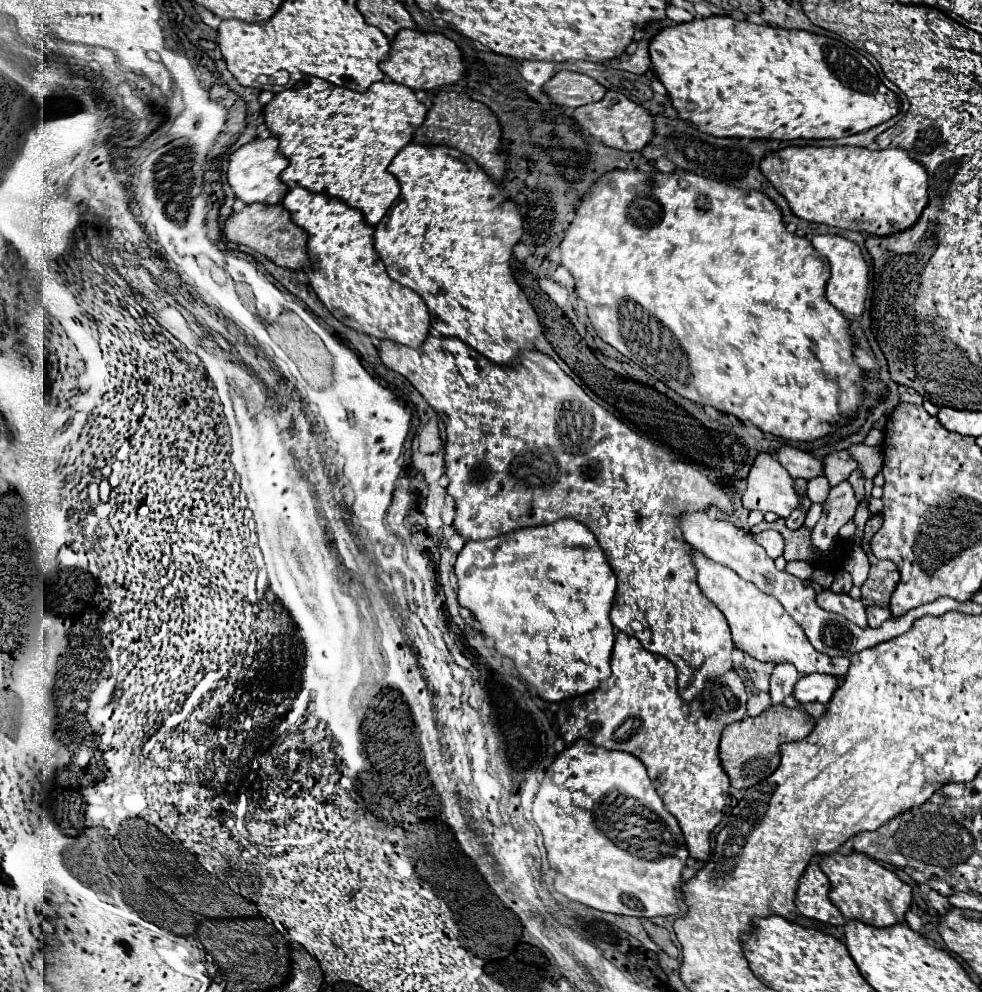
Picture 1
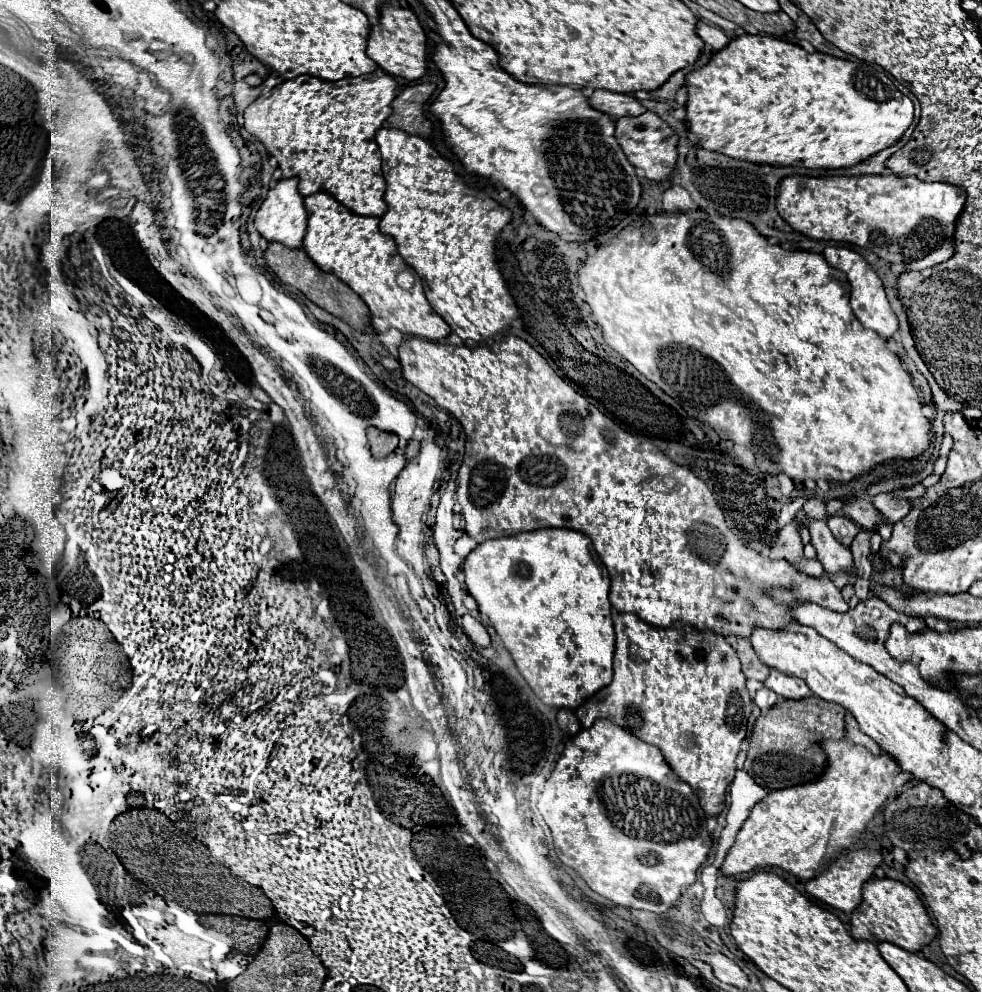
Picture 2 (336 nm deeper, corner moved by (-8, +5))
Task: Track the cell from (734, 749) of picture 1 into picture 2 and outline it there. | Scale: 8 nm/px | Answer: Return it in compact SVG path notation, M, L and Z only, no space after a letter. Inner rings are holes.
M814 695L798 701L784 699L776 703L754 723L744 771L748 771L748 775L766 791L784 789L816 779L826 763L824 751L818 743L822 739L844 737L844 715L846 711L840 705L824 703Z

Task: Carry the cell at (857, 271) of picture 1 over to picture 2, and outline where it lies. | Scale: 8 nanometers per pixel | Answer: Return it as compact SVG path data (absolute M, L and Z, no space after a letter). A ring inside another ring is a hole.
M826 247L824 257L834 269L838 269L838 271L842 271L846 275L846 279L848 279L848 283L852 287L850 289L850 307L852 307L856 319L866 329L876 331L884 339L890 339L898 329L898 319L890 309L890 303L888 303L888 297L886 297L886 291L884 291L884 285L882 285L880 277L872 271L868 261L860 253L848 249L848 247Z

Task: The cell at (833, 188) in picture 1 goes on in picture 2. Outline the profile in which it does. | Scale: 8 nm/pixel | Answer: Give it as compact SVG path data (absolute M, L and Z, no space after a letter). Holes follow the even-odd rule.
M894 173L856 177L790 175L780 181L776 197L778 213L792 229L812 239L834 239L866 247L890 263L902 263L908 271L938 265L954 253L954 225L964 201L962 187L926 183L918 177L898 177Z

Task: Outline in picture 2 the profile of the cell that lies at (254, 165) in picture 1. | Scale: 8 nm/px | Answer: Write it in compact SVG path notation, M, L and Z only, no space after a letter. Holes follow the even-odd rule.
M280 179L272 189L268 189L266 199L262 201L260 209L256 211L254 225L258 233L266 241L278 241L286 247L302 247L302 237L306 231L306 209L304 209L304 197L298 191L298 179Z

